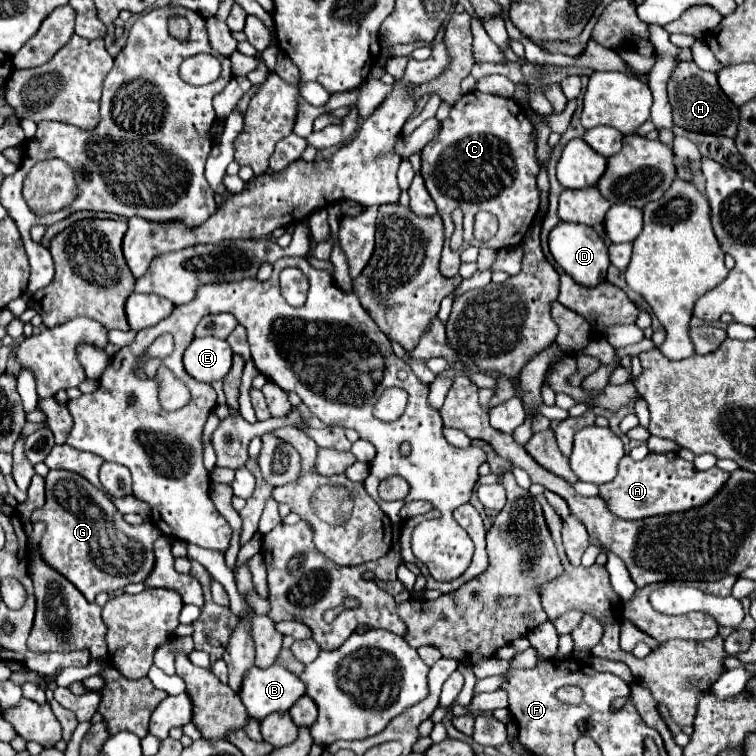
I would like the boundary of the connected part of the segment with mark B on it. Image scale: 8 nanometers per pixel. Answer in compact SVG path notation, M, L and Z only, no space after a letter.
M282 666L250 668L240 690L246 712L264 720L272 712L288 712L306 692L306 684Z

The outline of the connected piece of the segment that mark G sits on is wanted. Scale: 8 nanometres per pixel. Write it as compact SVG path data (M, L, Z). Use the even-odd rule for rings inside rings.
M50 470L48 472L46 504L32 512L32 522L38 522L38 520L48 524L48 530L40 542L40 546L44 550L44 560L52 568L62 572L62 576L66 576L90 602L94 602L94 598L100 592L112 592L112 590L118 590L132 582L144 582L154 564L152 544L162 534L152 522L144 522L140 526L130 526L128 522L124 522L122 514L116 510L112 500L102 490L92 486L84 476L80 476L76 472L68 472L68 470Z

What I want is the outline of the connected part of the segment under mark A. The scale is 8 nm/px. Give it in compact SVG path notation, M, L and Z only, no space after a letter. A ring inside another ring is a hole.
M650 452L644 460L636 462L628 454L620 460L618 476L600 486L600 496L608 502L608 508L624 518L624 520L638 520L646 516L658 516L668 512L684 512L686 508L696 508L704 504L704 500L712 498L728 480L728 472L720 468L710 468L700 472L694 468L692 462L682 460L676 452L654 454Z

